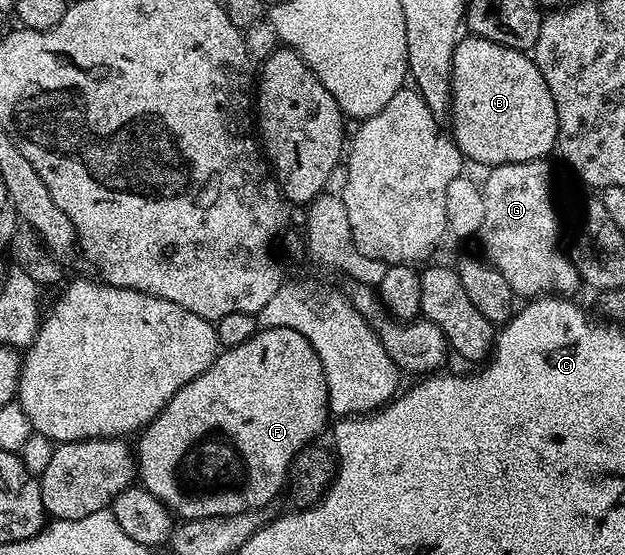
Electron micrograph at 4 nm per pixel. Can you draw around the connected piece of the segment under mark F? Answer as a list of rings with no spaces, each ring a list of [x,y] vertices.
[[[265,326],[257,329],[257,332],[249,342],[238,344],[229,350],[221,349],[215,360],[190,384],[182,387],[176,395],[164,406],[164,411],[144,427],[139,435],[140,443],[135,443],[134,453],[138,463],[138,478],[145,490],[149,490],[158,500],[162,500],[168,505],[173,515],[184,520],[194,518],[225,518],[240,514],[249,508],[264,508],[268,501],[276,493],[283,491],[286,486],[286,479],[290,474],[290,467],[296,455],[309,445],[320,434],[320,429],[324,426],[324,421],[330,418],[328,409],[328,389],[326,388],[326,376],[322,364],[318,360],[318,352],[302,336],[302,332],[294,332],[294,328],[270,328]]]

